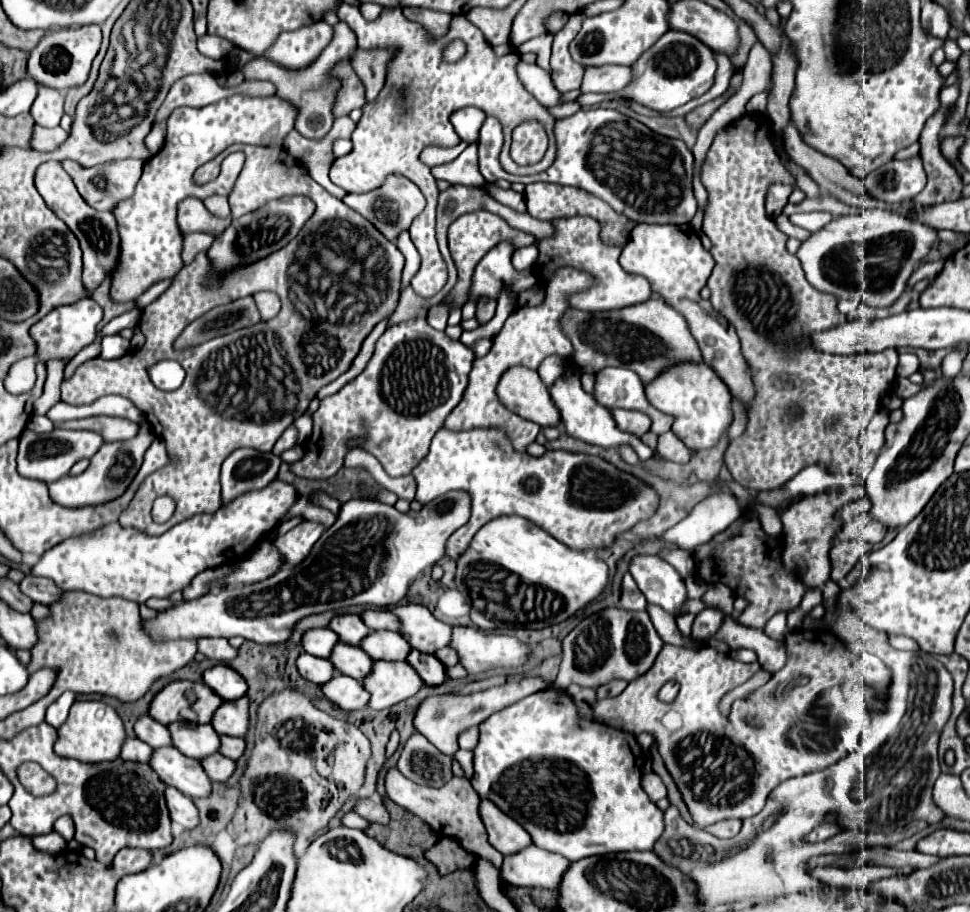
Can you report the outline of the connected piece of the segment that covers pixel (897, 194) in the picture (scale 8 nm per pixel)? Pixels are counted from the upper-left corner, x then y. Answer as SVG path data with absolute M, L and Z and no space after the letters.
M921 155L909 157L905 161L893 159L865 179L869 193L887 203L913 199L925 189L925 183L927 177L921 163Z

